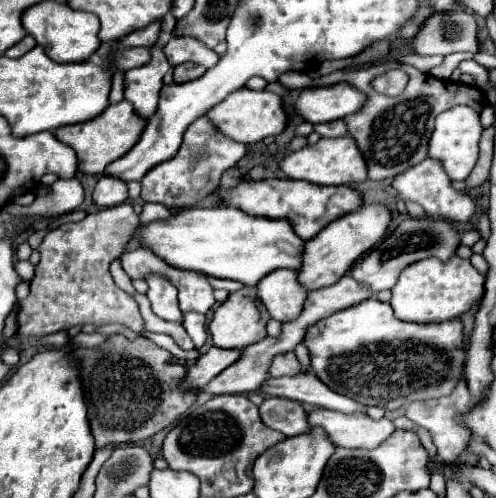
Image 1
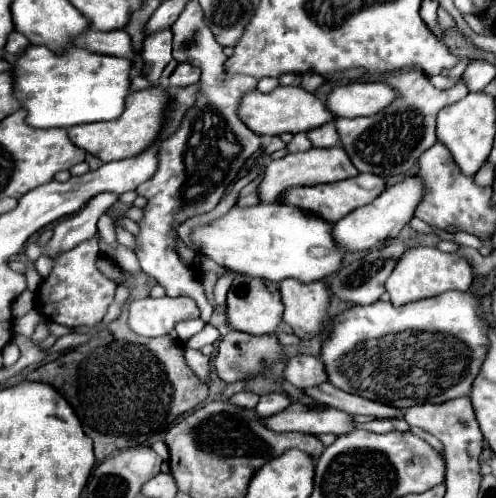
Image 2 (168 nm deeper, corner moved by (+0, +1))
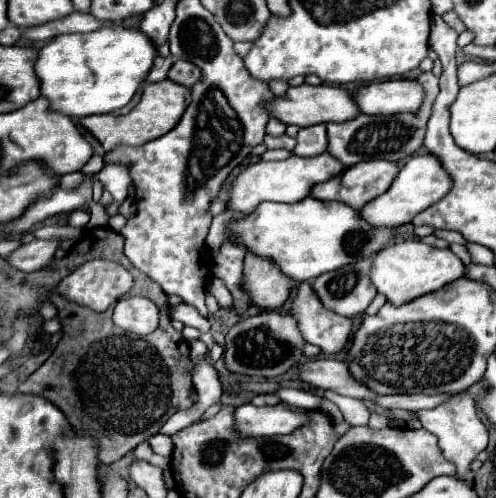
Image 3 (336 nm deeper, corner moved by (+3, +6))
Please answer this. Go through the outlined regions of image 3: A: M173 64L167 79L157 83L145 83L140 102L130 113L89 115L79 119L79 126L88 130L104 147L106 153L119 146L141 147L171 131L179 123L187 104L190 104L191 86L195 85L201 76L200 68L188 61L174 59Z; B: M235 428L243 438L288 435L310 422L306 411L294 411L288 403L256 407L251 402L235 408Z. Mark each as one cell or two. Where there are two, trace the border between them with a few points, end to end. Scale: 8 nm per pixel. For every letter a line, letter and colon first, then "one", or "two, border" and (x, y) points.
A: two, border (167, 79), (169, 78), (190, 88)
B: one

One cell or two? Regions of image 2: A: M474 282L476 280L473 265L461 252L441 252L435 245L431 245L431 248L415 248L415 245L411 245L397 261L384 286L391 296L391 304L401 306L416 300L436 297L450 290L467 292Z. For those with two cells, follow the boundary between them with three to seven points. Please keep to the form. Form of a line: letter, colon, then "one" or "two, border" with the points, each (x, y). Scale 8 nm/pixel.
A: one

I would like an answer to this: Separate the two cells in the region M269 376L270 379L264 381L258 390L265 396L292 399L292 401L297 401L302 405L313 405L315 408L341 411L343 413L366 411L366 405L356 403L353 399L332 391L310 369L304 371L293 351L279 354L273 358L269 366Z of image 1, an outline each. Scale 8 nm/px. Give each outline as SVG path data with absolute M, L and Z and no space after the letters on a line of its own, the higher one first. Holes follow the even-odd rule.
M293 351L275 356L269 366L270 378L295 376L302 374L303 371L302 365L299 364Z
M310 369L295 376L270 378L263 382L258 392L265 396L292 399L302 405L313 405L315 408L343 413L366 411L366 405L332 391Z

